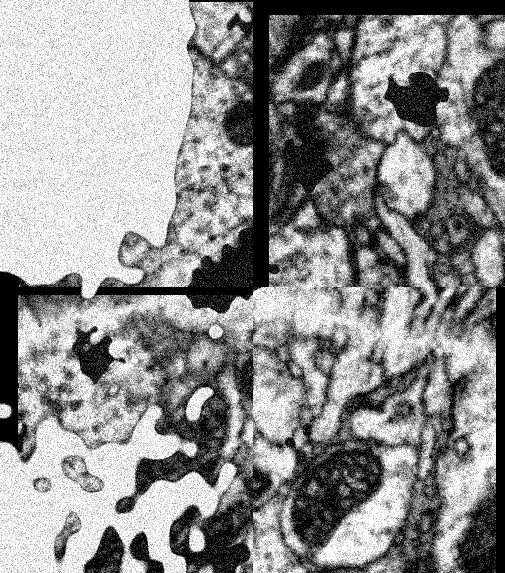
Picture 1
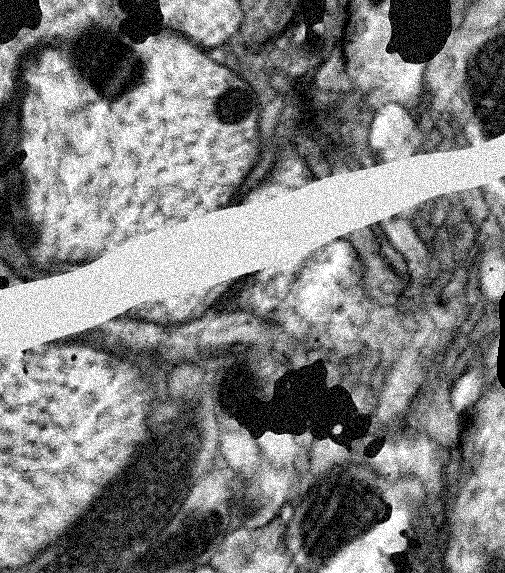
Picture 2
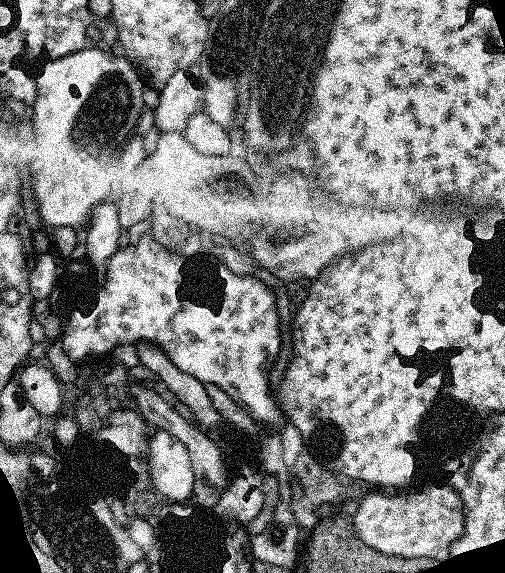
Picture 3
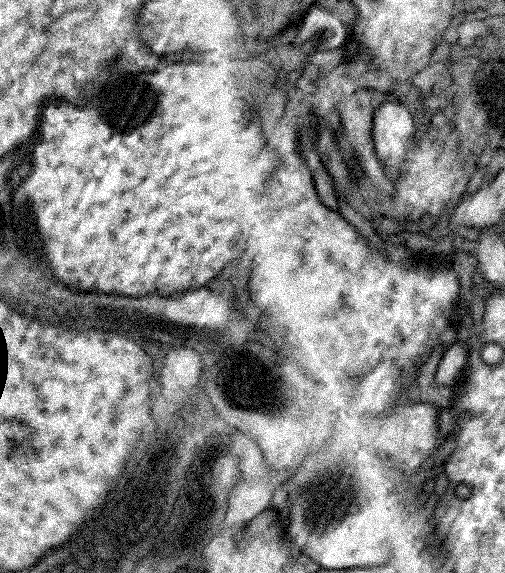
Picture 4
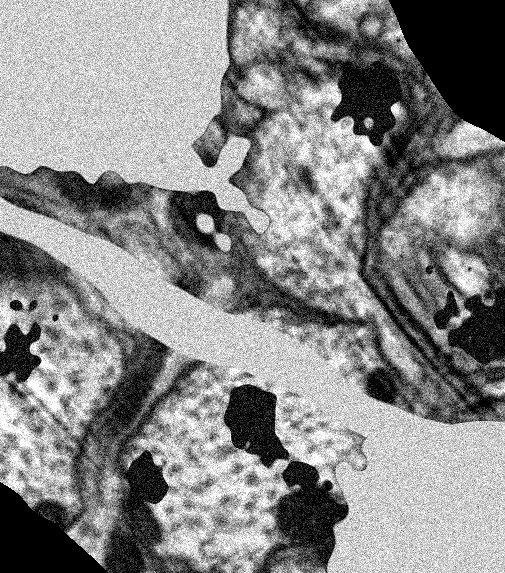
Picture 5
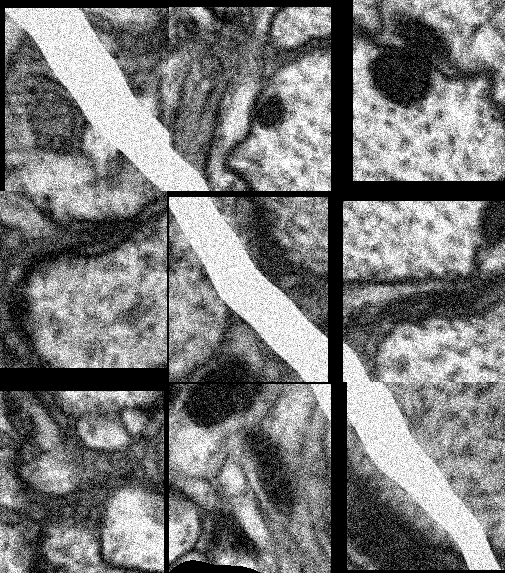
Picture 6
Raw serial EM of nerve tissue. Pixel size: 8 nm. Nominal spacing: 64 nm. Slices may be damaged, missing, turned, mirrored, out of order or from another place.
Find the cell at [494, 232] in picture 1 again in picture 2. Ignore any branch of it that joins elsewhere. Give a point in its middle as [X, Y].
[496, 281]

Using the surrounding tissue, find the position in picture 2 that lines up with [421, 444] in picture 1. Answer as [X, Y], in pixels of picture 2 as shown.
[429, 474]

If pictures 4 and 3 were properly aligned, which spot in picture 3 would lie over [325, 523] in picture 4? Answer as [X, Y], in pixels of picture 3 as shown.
[103, 92]

